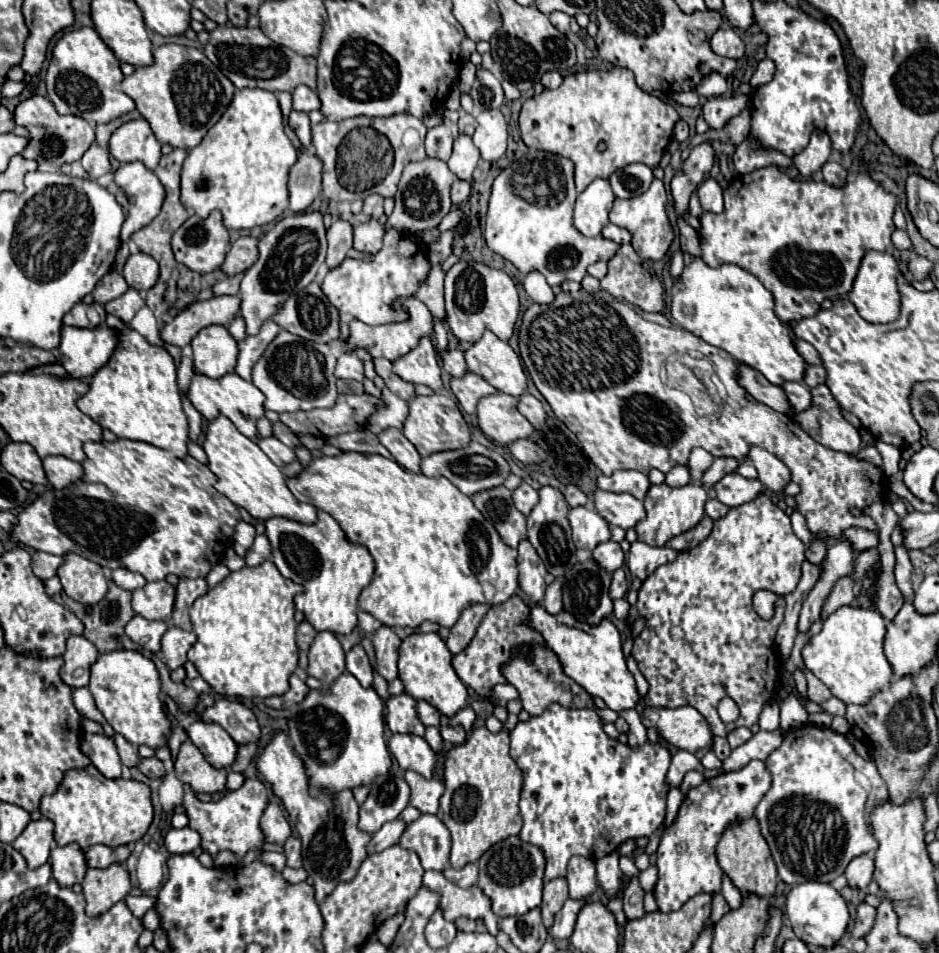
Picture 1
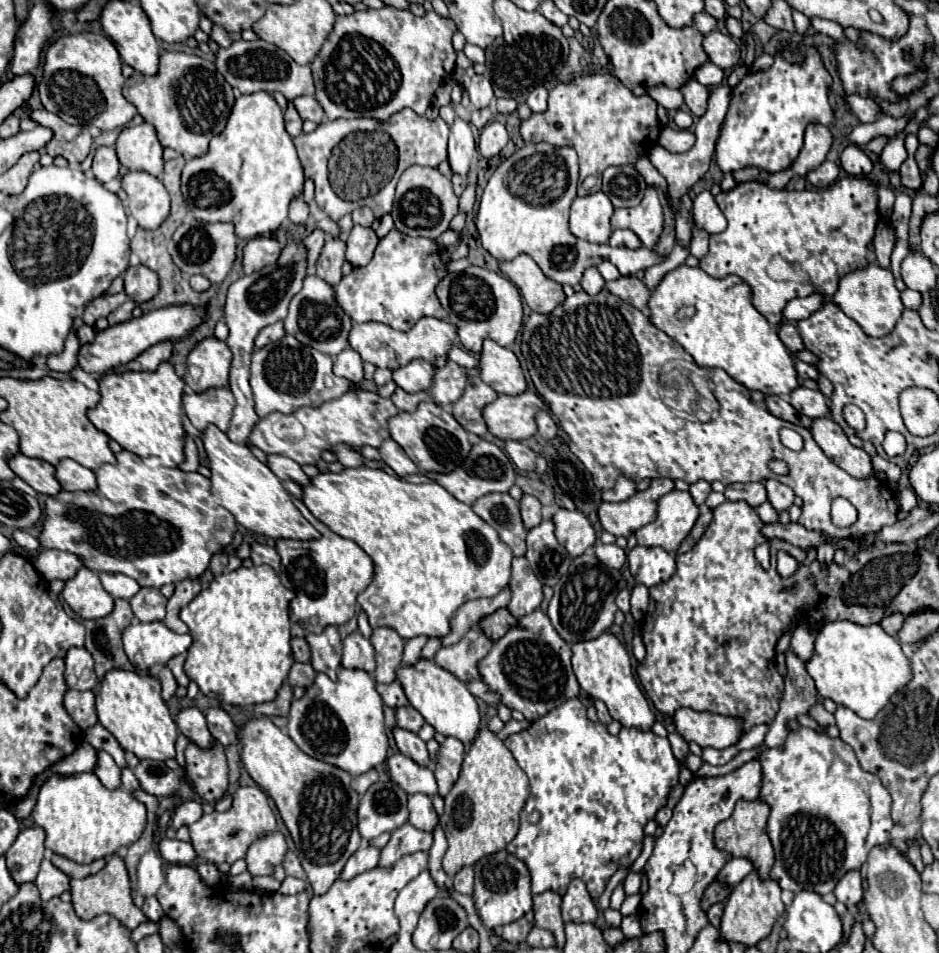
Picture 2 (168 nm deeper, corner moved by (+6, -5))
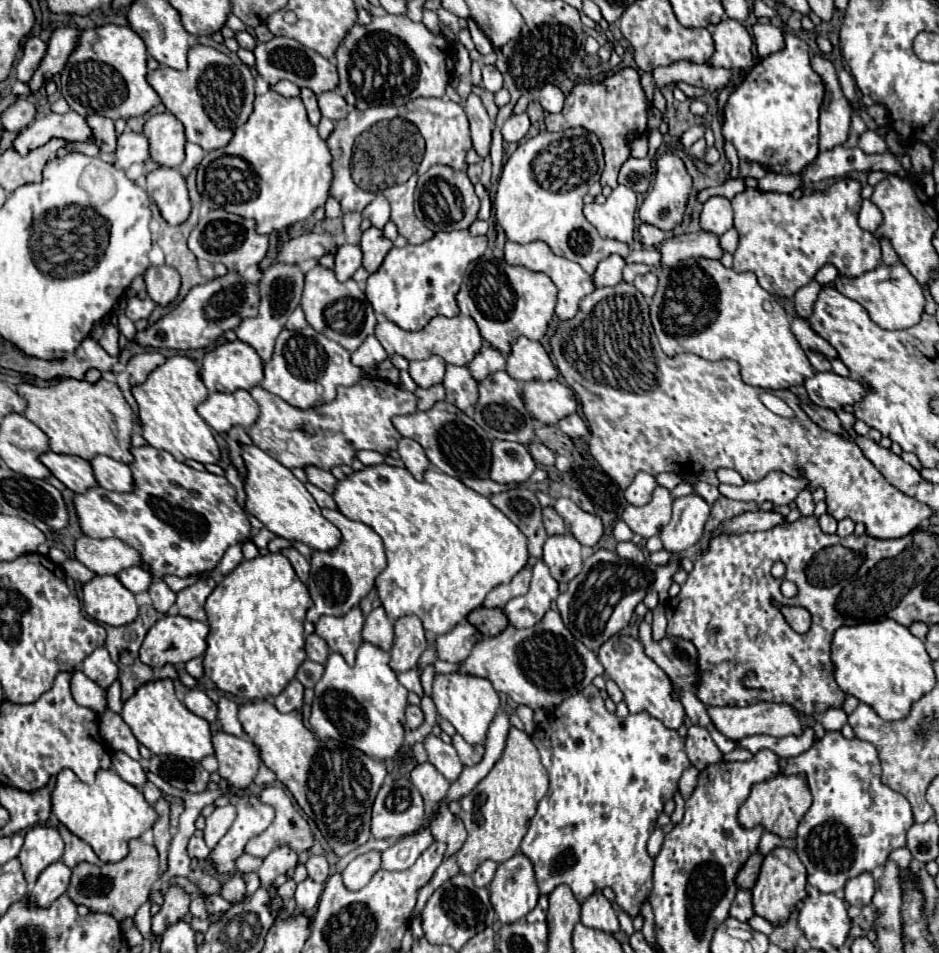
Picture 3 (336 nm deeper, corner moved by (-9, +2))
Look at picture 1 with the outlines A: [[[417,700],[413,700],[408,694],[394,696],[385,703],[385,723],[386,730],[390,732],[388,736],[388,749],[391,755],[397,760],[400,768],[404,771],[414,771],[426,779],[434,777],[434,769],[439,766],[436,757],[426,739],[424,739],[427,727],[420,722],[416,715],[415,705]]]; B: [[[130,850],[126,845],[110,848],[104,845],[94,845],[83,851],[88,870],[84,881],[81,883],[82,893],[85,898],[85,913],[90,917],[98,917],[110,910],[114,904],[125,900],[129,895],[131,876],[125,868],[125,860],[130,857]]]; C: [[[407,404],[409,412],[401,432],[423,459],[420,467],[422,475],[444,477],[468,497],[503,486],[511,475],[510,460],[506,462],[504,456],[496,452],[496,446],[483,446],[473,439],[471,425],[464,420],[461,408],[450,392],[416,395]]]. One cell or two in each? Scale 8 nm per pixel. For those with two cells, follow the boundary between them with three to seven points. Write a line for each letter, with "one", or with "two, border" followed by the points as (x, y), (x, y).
A: two, border (390, 734), (412, 734), (422, 737)
B: two, border (123, 864), (121, 862), (114, 862), (103, 868), (88, 869)
C: two, border (472, 438), (464, 447), (436, 451), (422, 458)

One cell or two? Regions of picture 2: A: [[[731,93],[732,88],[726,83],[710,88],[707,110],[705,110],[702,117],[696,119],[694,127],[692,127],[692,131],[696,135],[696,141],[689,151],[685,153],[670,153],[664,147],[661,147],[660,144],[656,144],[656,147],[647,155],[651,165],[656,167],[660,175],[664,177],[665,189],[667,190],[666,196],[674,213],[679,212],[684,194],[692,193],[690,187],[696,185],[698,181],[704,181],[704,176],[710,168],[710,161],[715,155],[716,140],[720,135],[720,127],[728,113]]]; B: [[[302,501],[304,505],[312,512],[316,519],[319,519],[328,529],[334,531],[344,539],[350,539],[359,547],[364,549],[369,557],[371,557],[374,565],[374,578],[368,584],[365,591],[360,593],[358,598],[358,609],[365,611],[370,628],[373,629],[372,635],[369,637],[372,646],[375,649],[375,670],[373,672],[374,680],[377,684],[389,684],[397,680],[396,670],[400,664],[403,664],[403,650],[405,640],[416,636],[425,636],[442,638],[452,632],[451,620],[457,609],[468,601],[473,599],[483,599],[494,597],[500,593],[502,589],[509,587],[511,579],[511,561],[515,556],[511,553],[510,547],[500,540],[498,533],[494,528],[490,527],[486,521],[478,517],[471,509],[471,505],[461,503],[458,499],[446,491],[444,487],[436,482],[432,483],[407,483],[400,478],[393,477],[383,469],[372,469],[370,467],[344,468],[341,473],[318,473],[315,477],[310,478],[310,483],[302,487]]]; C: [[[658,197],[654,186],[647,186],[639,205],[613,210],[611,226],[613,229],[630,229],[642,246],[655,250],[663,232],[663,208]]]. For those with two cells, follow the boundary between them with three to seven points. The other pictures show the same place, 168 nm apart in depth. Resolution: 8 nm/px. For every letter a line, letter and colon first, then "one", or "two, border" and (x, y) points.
A: one
B: two, border (373, 630), (380, 626), (388, 626), (405, 639)
C: one

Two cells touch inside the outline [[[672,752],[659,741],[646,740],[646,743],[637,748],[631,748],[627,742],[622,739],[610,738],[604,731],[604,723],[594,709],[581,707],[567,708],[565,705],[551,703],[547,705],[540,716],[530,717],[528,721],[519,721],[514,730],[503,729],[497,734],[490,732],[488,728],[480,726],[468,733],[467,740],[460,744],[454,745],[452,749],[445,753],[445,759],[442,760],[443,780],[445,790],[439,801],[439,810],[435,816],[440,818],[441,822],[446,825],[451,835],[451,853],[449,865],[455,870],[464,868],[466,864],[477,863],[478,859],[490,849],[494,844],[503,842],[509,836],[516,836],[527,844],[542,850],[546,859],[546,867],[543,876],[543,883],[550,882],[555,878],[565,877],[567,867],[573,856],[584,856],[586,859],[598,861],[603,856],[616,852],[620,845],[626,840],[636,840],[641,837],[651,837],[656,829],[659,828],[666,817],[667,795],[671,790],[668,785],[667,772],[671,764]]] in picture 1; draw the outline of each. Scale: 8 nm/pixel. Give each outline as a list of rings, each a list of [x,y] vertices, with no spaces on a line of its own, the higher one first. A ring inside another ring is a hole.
[[[551,703],[540,716],[519,721],[510,735],[510,757],[524,773],[524,785],[519,800],[523,825],[518,837],[527,844],[542,850],[546,859],[543,883],[565,877],[573,856],[584,856],[598,861],[616,852],[626,840],[651,837],[666,817],[667,795],[671,790],[667,772],[672,752],[659,741],[646,740],[637,748],[631,748],[622,739],[610,738],[604,731],[604,723],[594,709],[567,708]]]
[[[480,726],[468,733],[467,740],[454,745],[442,760],[445,790],[435,816],[446,825],[451,835],[449,865],[455,870],[478,859],[494,844],[519,834],[523,825],[519,800],[524,773],[510,757],[509,730],[497,734]]]

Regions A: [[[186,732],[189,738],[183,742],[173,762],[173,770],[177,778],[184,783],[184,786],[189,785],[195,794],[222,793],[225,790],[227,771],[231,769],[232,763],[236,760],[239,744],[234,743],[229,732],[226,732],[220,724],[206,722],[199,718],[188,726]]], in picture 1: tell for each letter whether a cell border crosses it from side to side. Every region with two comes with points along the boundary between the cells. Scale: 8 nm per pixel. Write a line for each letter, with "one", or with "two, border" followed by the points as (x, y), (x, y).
A: two, border (187, 740), (193, 743), (210, 764), (227, 770)

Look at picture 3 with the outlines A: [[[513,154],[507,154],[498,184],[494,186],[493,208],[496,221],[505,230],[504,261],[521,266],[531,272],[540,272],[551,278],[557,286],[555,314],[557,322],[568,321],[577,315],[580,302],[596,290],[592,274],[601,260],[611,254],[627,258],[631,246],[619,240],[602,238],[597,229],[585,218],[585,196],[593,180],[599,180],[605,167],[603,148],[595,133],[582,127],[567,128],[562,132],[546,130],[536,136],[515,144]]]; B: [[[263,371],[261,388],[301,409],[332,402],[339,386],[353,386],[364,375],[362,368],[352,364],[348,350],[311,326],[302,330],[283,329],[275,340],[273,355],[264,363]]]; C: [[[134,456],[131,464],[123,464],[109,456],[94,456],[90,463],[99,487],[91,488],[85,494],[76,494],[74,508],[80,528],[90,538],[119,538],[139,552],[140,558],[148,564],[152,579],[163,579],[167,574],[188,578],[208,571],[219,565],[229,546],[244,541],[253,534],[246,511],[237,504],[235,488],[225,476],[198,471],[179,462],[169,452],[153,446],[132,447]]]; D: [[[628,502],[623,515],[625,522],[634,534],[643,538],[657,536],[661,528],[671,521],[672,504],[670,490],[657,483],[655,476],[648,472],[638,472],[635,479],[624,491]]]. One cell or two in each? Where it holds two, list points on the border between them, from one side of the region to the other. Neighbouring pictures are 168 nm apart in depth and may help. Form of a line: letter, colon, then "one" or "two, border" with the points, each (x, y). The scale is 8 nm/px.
A: two, border (507, 239), (517, 243), (529, 243), (539, 239), (554, 253), (576, 261), (591, 275)
B: one
C: two, border (128, 465), (134, 481), (134, 487), (130, 491), (112, 491), (99, 487)
D: two, border (659, 484), (652, 492), (647, 503), (628, 505)

